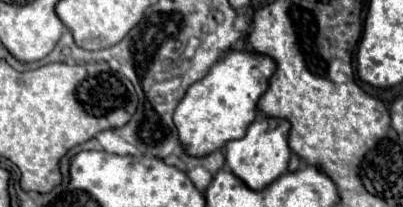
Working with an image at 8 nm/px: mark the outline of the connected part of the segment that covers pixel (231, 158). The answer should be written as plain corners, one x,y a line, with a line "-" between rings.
264,117
254,121
242,139
234,139
226,143
226,165
250,189
264,189
288,169
288,159
292,153
288,147
288,131
290,131
290,123
286,119

